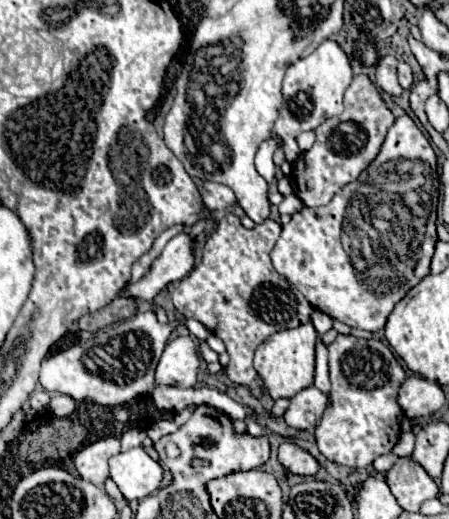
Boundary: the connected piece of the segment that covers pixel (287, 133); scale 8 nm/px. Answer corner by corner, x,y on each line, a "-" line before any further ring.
324,40
312,54
300,58
292,66
288,66
284,76
284,104
280,108
280,116
274,124
274,134
284,140
284,154
288,162
294,162
300,154
296,136
304,130
314,130
324,120
338,116
342,112
342,96
352,82
352,68
346,52
340,48
336,40

